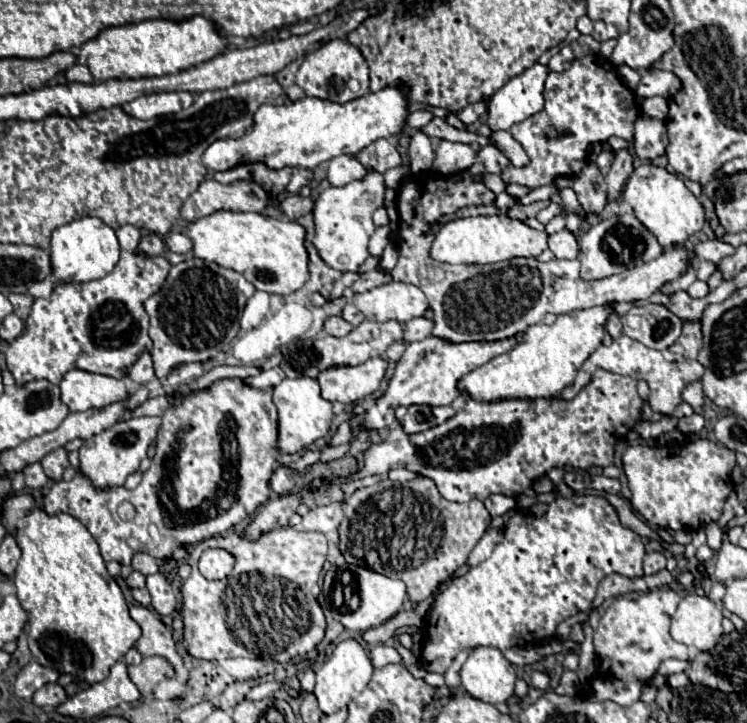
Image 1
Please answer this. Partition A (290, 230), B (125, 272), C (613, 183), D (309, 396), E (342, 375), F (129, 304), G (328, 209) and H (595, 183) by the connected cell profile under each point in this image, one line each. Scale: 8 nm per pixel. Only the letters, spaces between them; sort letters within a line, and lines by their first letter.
A
B F
C
D
E
G
H

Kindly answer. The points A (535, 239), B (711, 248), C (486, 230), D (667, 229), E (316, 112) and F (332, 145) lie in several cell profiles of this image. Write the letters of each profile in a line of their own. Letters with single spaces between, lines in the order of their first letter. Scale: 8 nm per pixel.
A C
B
D
E F

